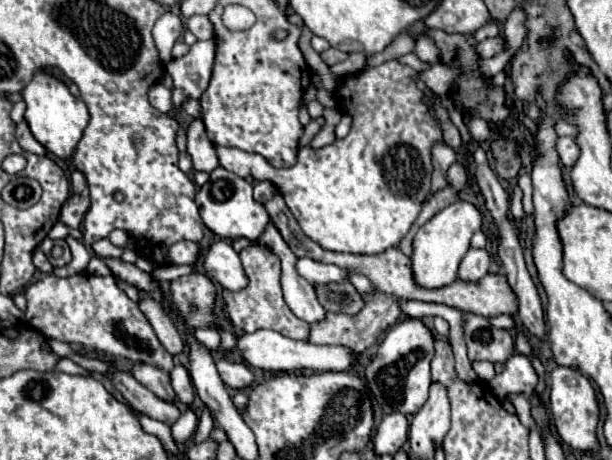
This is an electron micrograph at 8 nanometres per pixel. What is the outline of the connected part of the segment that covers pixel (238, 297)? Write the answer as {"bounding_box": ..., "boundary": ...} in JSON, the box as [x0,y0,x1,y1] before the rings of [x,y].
{"bounding_box":[223,244,310,340],"boundary":[[[251,244],[241,252],[241,262],[245,266],[245,274],[249,276],[249,286],[245,290],[239,290],[239,292],[223,290],[227,314],[229,314],[231,322],[235,324],[235,328],[239,328],[247,334],[261,330],[261,328],[269,328],[269,330],[275,330],[283,336],[295,338],[295,340],[307,340],[310,327],[307,327],[303,320],[299,320],[283,300],[281,282],[279,282],[279,276],[281,276],[279,258],[273,252],[269,252],[265,246]]]}

